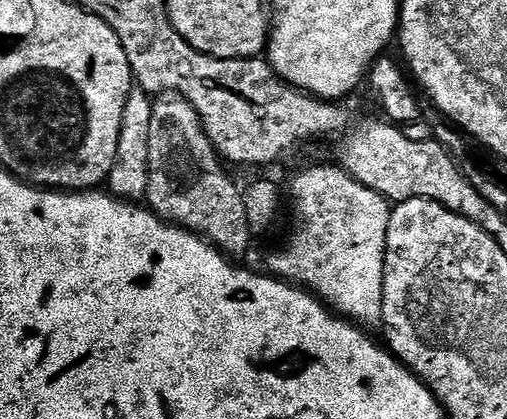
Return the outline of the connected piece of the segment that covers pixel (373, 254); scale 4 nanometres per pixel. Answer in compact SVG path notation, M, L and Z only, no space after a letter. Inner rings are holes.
M341 166L310 167L302 171L290 183L290 195L294 198L294 211L298 220L290 235L290 244L282 247L270 260L265 270L269 274L293 283L315 295L331 311L361 325L366 329L378 327L384 309L384 261L386 238L392 204L380 193L357 183L353 175L346 174Z

